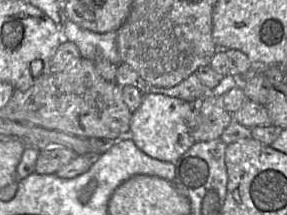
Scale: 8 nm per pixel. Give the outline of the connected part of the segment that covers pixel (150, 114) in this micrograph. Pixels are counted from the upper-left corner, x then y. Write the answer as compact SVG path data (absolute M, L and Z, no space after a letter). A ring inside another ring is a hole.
M144 93L140 106L133 111L129 135L145 154L175 163L194 143L188 127L188 101L158 93Z

